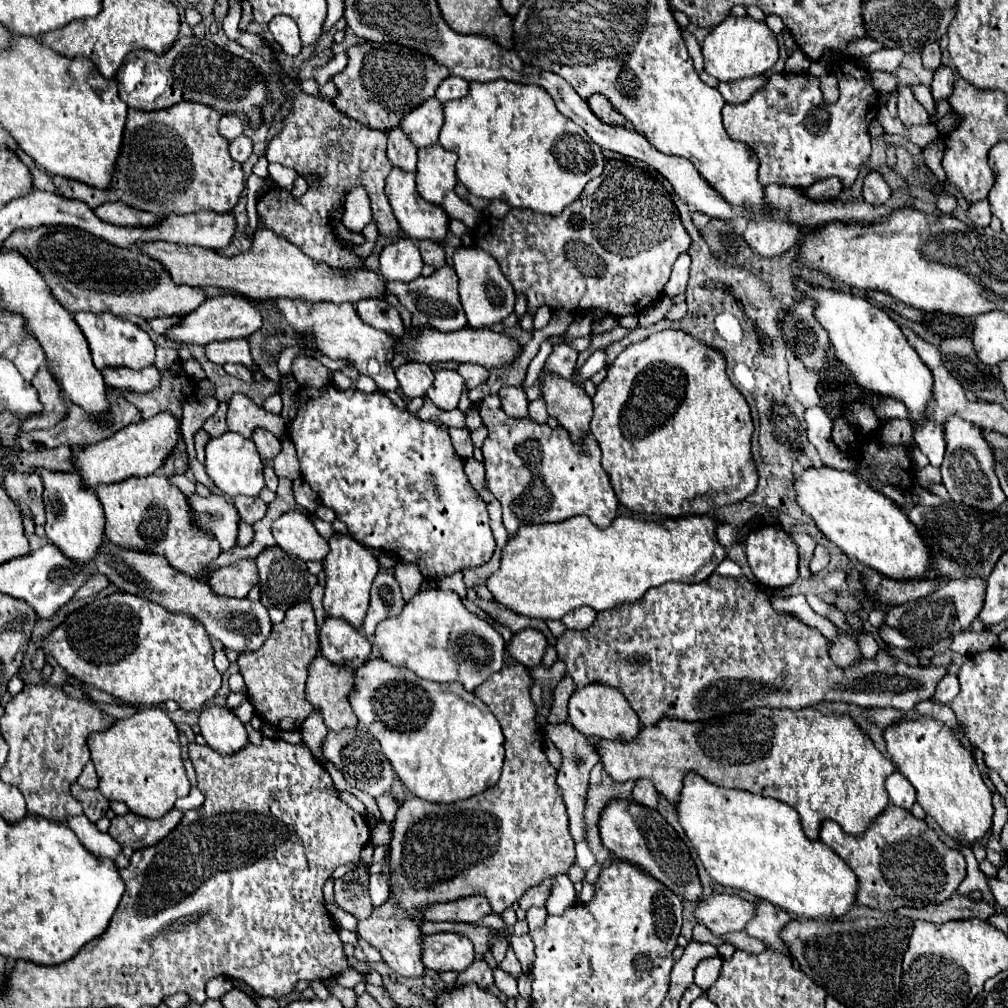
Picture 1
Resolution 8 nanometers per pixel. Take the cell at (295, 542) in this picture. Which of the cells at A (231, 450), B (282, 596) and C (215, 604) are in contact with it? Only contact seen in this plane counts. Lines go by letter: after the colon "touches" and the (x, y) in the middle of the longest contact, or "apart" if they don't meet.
A: apart
B: touches (290, 553)
C: apart

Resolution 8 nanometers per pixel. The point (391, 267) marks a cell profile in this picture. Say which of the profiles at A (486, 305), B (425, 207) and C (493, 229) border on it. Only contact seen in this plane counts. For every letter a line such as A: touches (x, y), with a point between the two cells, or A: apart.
A: apart
B: touches (411, 237)
C: apart

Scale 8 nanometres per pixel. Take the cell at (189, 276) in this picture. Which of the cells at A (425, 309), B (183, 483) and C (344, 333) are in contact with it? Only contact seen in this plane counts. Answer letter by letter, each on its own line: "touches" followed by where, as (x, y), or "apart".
A: touches (384, 285)
B: apart
C: touches (315, 300)

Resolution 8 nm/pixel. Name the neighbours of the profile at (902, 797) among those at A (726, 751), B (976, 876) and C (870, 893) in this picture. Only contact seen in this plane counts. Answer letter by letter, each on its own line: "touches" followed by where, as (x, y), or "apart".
A: touches (885, 786)
B: apart
C: touches (899, 806)

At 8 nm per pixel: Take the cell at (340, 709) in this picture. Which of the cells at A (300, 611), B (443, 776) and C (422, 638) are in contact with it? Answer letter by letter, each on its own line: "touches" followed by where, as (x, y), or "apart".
A: touches (305, 682)
B: touches (349, 700)
C: apart

